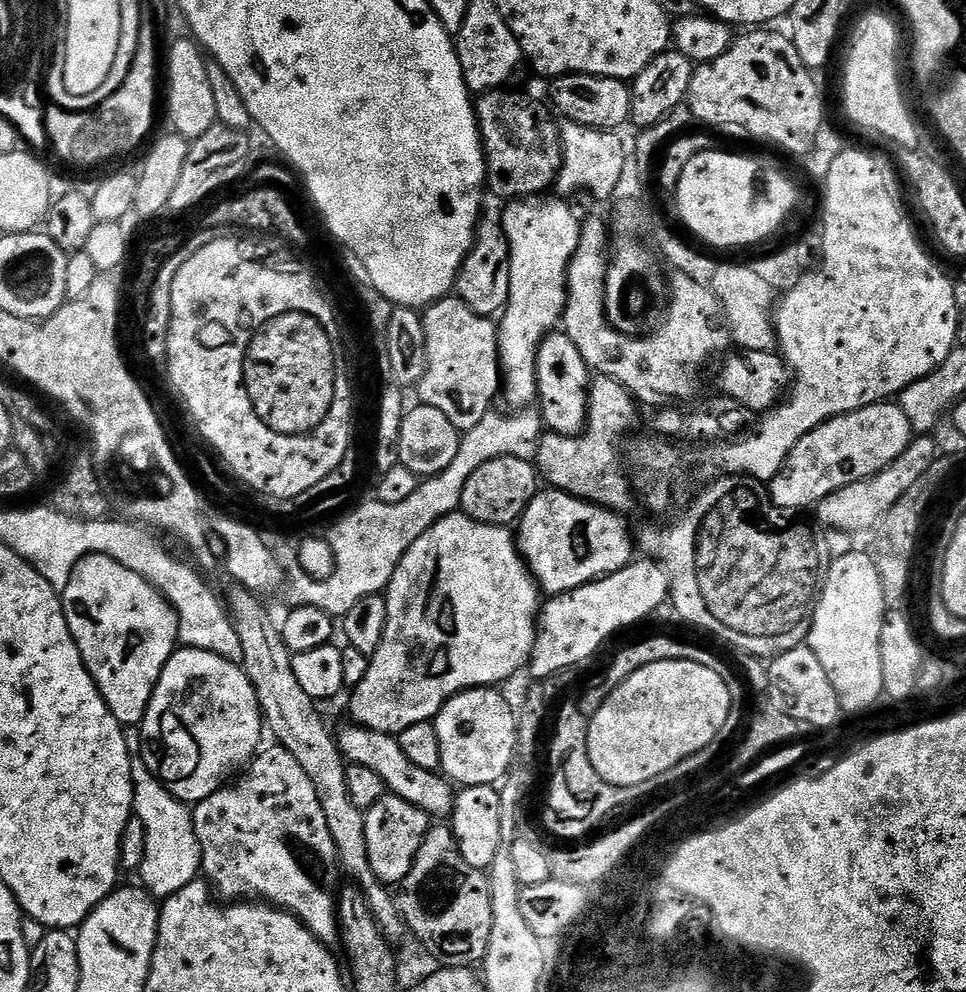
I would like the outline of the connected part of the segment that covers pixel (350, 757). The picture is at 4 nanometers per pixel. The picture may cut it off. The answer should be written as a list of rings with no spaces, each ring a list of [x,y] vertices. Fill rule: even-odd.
[[[357,724],[349,725],[336,736],[340,752],[349,763],[369,767],[383,779],[385,787],[393,795],[418,806],[418,810],[425,812],[429,818],[451,817],[456,792],[453,785],[440,772],[422,770],[422,766],[414,766],[414,762],[402,752],[399,739],[391,733],[372,731]]]

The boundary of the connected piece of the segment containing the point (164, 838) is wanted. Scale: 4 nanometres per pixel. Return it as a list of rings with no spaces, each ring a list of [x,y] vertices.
[[[125,731],[126,750],[132,755],[132,781],[134,782],[134,814],[146,830],[146,858],[138,873],[139,883],[145,892],[163,902],[178,894],[182,886],[190,886],[201,875],[200,843],[194,830],[192,808],[183,800],[172,796],[162,781],[146,766],[140,754],[141,733]]]

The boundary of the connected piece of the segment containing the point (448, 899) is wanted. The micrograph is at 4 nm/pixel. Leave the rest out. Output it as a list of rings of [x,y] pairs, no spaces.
[[[447,823],[437,824],[437,828],[429,827],[410,874],[398,885],[398,907],[407,931],[441,966],[472,968],[483,961],[486,946],[490,946],[490,926],[494,923],[488,873],[462,858],[462,850],[458,850],[458,842]]]

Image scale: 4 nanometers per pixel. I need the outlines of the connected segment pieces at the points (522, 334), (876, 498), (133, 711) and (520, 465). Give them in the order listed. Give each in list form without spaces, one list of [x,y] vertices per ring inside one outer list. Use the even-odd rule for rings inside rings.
[[[556,194],[526,196],[522,200],[505,203],[502,223],[510,246],[510,298],[498,320],[500,333],[500,370],[502,396],[516,410],[524,410],[537,403],[536,359],[540,344],[563,321],[568,301],[568,267],[580,245],[581,217],[576,217],[567,199]]]
[[[917,435],[910,446],[906,446],[906,450],[902,450],[902,454],[898,454],[898,458],[894,458],[894,462],[890,462],[890,466],[883,468],[877,476],[854,482],[830,494],[821,504],[816,505],[815,519],[828,530],[841,528],[844,532],[859,534],[863,528],[871,529],[879,525],[884,515],[894,506],[894,502],[898,502],[898,498],[902,498],[902,494],[906,494],[906,490],[910,490],[910,486],[914,486],[914,482],[918,482],[918,478],[922,478],[926,470],[930,470],[936,459],[938,452],[935,438]]]
[[[87,556],[74,566],[74,574],[70,574],[70,582],[62,590],[62,603],[70,634],[82,654],[82,662],[94,678],[110,714],[125,726],[143,725],[158,678],[176,651],[180,638],[180,620],[168,599],[150,586],[146,578],[134,574],[134,570],[126,570],[126,566],[114,562],[114,558]]]
[[[513,456],[494,458],[486,462],[486,466],[478,466],[478,470],[470,474],[470,482],[466,482],[466,490],[462,490],[459,511],[478,522],[512,526],[519,521],[537,491],[538,473],[533,461]]]

